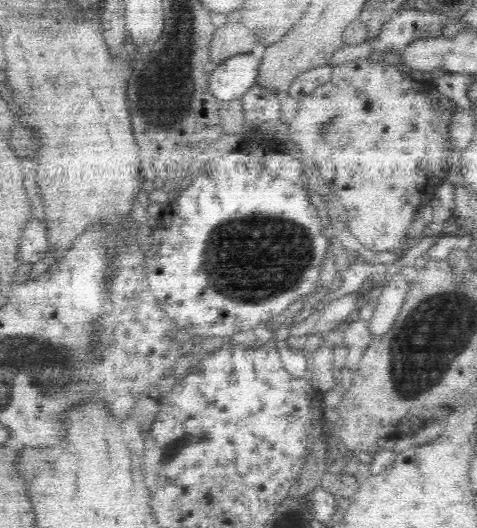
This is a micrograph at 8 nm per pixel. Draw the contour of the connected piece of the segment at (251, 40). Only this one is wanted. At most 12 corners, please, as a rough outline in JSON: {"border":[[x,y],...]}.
{"border":[[218,21],[210,40],[210,61],[218,66],[253,52],[257,35],[241,22]]}

